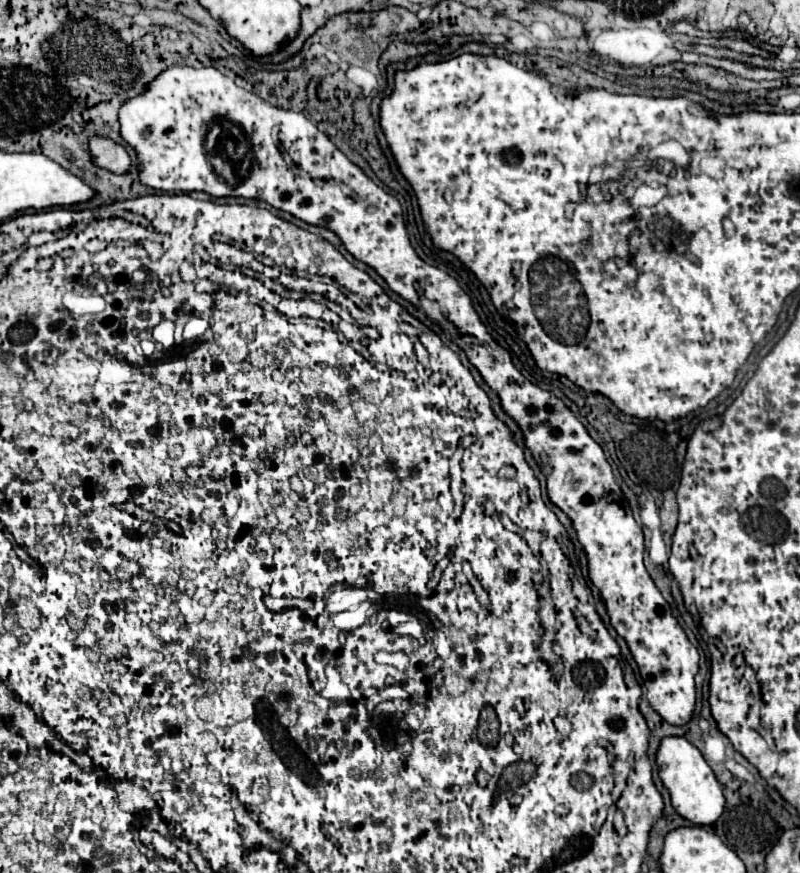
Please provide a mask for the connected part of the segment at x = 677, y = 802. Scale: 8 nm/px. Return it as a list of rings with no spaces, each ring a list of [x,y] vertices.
[[[677,736],[663,738],[657,752],[657,764],[659,776],[667,790],[671,792],[671,804],[683,818],[691,820],[697,826],[709,826],[723,814],[725,808],[723,786],[715,778],[711,766],[705,762],[701,752],[691,742]]]

